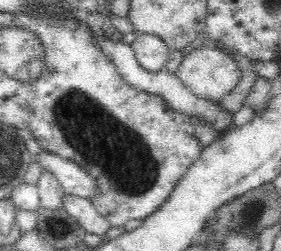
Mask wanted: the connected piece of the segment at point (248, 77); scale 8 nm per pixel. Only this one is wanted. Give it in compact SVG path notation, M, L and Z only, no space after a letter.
M227 49L227 52L238 62L241 69L241 76L236 87L230 93L223 95L217 103L220 103L220 106L224 110L228 110L228 112L234 114L245 105L245 99L255 84L257 73L252 70L251 60L247 57L232 52L230 49Z

